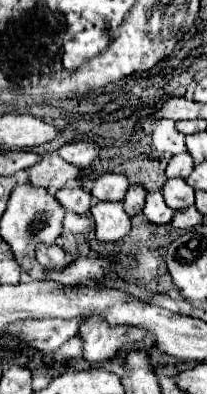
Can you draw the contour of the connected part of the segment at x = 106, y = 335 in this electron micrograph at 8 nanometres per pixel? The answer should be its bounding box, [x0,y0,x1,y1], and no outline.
[79,321,145,363]

